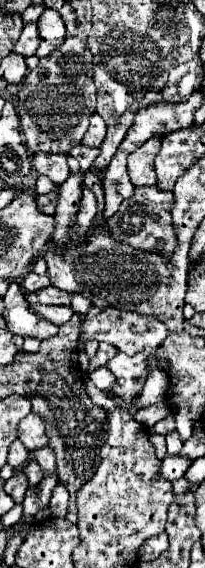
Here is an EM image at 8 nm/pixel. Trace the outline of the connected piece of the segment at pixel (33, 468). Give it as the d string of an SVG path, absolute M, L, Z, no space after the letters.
M30 460L30 462L26 462L24 464L24 468L22 468L22 474L28 478L28 484L30 486L38 486L40 482L42 482L42 468L38 466L38 462L36 460Z

